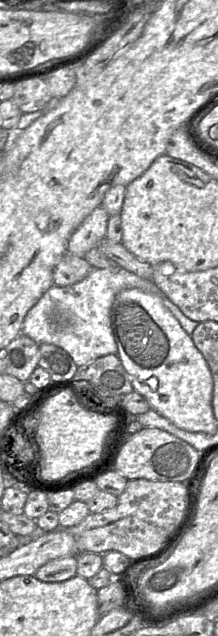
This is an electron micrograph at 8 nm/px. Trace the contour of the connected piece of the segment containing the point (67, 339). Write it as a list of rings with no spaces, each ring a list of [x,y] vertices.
[[[115,265],[114,268],[92,268],[83,280],[68,286],[52,285],[27,312],[21,333],[38,344],[49,343],[63,348],[77,366],[88,364],[101,356],[117,354],[117,344],[111,327],[111,307],[117,293],[131,288],[159,296],[164,306],[190,336],[198,326],[199,323],[186,317],[152,280],[140,278]]]

